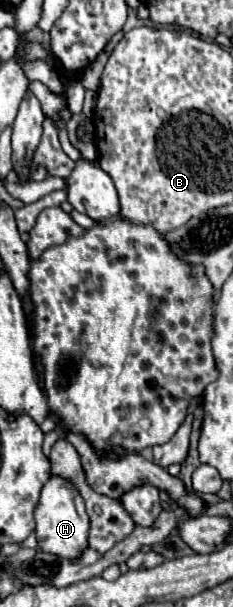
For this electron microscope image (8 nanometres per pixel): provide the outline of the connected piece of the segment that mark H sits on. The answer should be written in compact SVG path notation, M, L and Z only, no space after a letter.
M53 476L47 480L47 484L41 490L39 506L35 510L35 522L37 522L37 528L35 528L37 542L43 552L49 552L73 562L81 558L83 550L87 548L89 516L85 514L85 504L81 502L81 496L77 494L77 490L73 490L73 486L69 486L69 482Z

